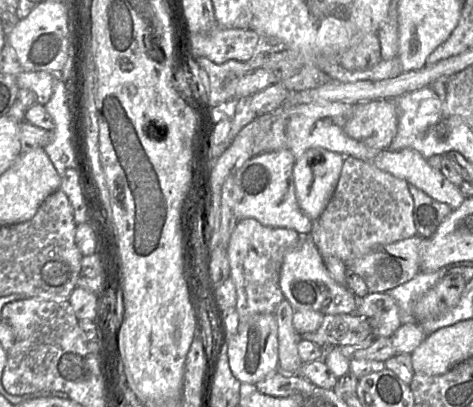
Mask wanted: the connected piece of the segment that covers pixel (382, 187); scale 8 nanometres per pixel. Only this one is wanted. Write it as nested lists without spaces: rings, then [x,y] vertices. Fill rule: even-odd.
[[[345,158],[333,195],[318,219],[317,249],[320,254],[335,256],[345,263],[376,247],[416,236],[414,202],[408,185],[371,162]]]

